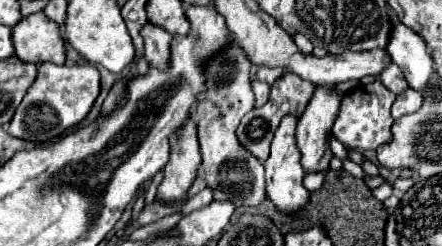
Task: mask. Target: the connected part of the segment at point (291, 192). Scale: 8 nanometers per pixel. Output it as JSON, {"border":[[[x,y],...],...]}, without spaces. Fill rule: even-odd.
{"border":[[[287,115],[283,117],[281,125],[275,131],[273,143],[271,143],[271,155],[269,159],[263,163],[265,165],[265,179],[267,179],[267,199],[281,211],[281,213],[289,213],[289,215],[299,215],[305,211],[311,193],[303,187],[303,169],[301,169],[301,153],[297,149],[295,143],[295,125],[297,119]]]}

